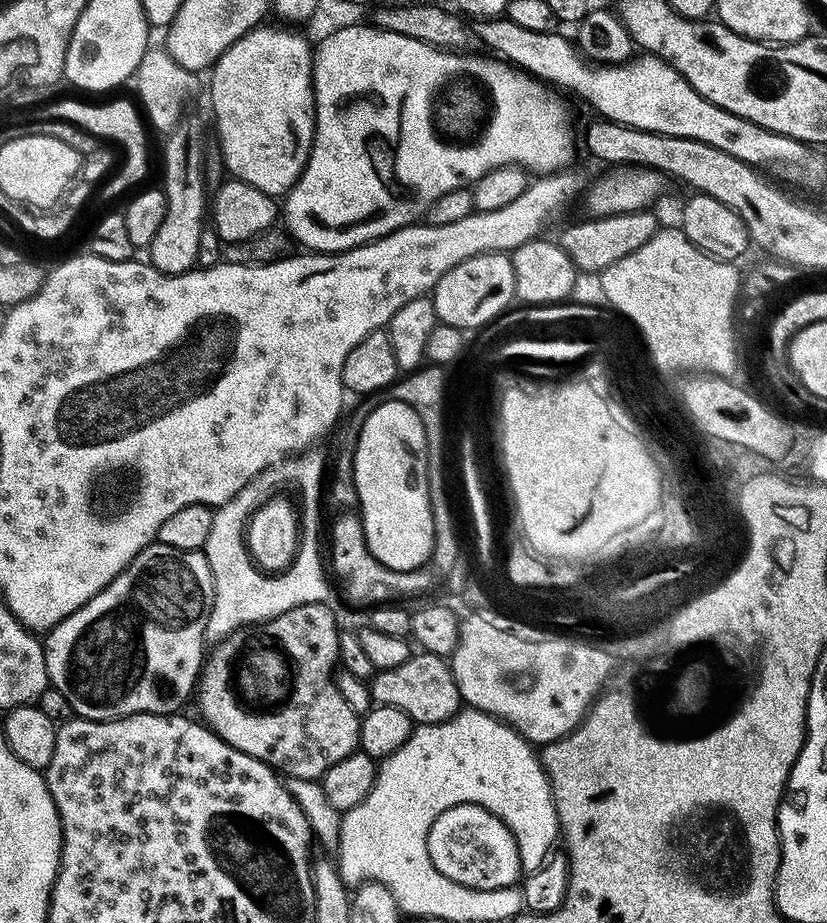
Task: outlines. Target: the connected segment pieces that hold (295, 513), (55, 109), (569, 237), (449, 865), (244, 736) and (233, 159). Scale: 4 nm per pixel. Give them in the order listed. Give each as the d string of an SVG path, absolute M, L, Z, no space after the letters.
M292 472L285 473L280 485L259 502L250 502L246 506L246 518L252 518L250 528L250 566L262 566L268 574L278 574L285 566L294 566L298 560L298 544L307 542L306 508L301 498L304 488L296 486L297 476Z
M57 98L39 105L34 112L35 119L40 122L67 122L77 129L91 133L101 141L113 140L120 147L118 167L115 169L116 188L120 192L126 191L127 188L135 189L137 187L135 184L148 172L148 136L144 133L146 124L142 119L141 109L128 100L112 100L109 104L87 104L84 100L64 99Z
M645 210L580 220L577 224L570 225L561 236L558 236L558 243L562 246L562 250L566 250L566 254L570 254L574 266L581 273L599 274L610 266L614 266L618 258L626 258L626 254L634 254L638 246L646 246L646 242L654 238L658 230L654 213L655 211Z
M456 808L444 814L432 830L430 852L434 862L438 862L437 867L442 867L444 878L460 888L462 884L468 884L474 892L496 892L496 888L506 886L510 880L522 878L516 872L521 870L522 850L512 844L494 816L488 816L478 808Z
M327 603L303 604L294 610L286 610L286 614L275 616L273 620L266 620L259 625L253 631L256 632L253 636L245 638L244 644L242 641L236 640L240 638L221 640L207 653L200 673L198 696L200 692L200 700L204 703L204 712L208 715L208 720L206 719L207 727L211 728L217 736L221 736L230 746L242 750L242 754L250 754L250 758L258 758L277 773L288 778L319 781L326 774L326 770L330 770L330 766L334 766L334 762L342 762L342 758L346 758L360 747L360 716L352 709L350 702L346 702L346 698L342 698L342 694L336 685L334 673L337 671L340 659L342 628L341 625L336 625L336 616L328 607Z
M261 26L252 28L234 46L230 46L221 54L212 65L210 75L212 75L212 116L216 119L216 136L220 139L218 152L223 157L223 167L235 179L242 182L250 182L250 186L258 186L267 196L273 198L283 197L296 184L296 179L304 173L304 167L308 165L308 156L312 153L312 138L316 135L316 95L312 89L312 54L313 45L308 45L308 40L300 32L295 32L295 27L280 26L284 28L267 28Z

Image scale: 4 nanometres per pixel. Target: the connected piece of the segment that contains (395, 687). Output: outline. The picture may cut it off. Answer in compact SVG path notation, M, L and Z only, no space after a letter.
M423 650L409 655L406 662L393 668L381 668L370 681L372 698L376 704L395 706L405 712L417 725L441 724L461 711L462 701L458 682L454 682L452 665L445 657Z

